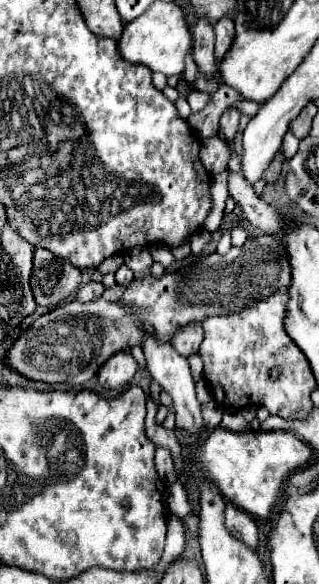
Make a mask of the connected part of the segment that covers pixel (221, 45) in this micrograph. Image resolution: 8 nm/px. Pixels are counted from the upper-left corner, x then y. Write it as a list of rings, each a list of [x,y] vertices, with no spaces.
[[[223,17],[221,21],[217,21],[215,33],[217,33],[215,57],[217,57],[217,61],[221,61],[221,57],[225,57],[225,53],[229,51],[229,45],[233,45],[233,19]]]

